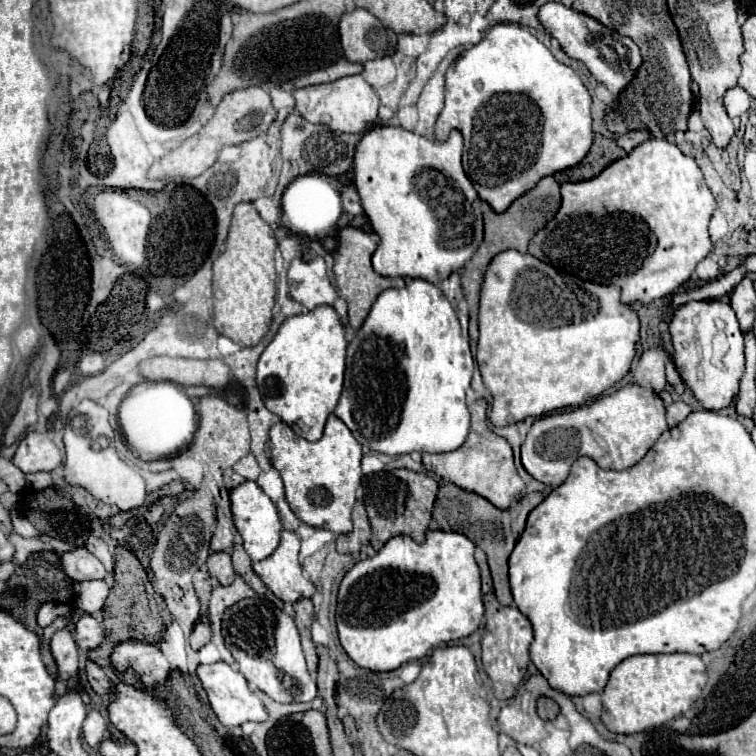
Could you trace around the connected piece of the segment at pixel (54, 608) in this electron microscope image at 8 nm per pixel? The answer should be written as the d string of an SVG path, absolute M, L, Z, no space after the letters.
M44 603L38 611L38 625L40 627L48 627L52 625L54 619L58 617L74 617L76 609L70 605L62 605L62 603Z

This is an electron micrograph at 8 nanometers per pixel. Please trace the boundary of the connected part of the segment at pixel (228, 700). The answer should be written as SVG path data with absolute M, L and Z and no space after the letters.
M212 663L212 665L200 665L198 677L204 685L204 691L208 695L210 707L214 709L216 717L224 727L236 727L246 721L266 721L268 713L264 709L264 703L250 691L246 679L242 673L234 671L228 663Z

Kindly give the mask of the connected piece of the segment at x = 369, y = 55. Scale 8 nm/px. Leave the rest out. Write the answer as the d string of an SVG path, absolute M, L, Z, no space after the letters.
M366 9L344 13L338 23L338 33L348 61L366 63L396 53L396 33Z

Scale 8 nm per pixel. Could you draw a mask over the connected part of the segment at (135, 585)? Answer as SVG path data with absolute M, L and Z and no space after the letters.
M118 547L118 561L116 561L116 569L114 569L114 581L116 583L110 589L110 595L104 603L104 621L102 623L104 623L104 631L106 631L106 641L98 649L88 651L90 659L94 663L98 663L102 669L106 669L108 673L116 673L114 665L110 663L110 655L112 655L112 649L118 643L136 639L136 641L142 641L142 643L154 643L156 645L164 639L164 633L172 623L172 615L162 605L160 595L156 591L152 591L152 585L150 585L150 599L148 599L148 575L146 575L144 567L140 565L140 561L136 559L136 555L130 553L124 547Z

